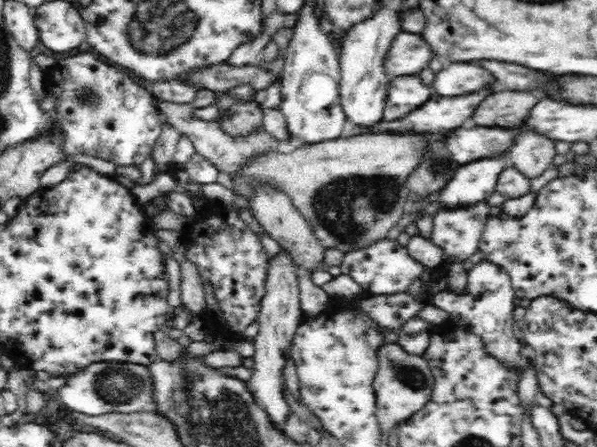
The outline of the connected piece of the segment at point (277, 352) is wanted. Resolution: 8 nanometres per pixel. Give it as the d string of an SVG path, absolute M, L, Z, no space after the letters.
M282 252L276 260L272 260L266 280L266 295L262 300L262 308L258 316L259 333L252 339L255 352L252 354L252 374L246 380L246 391L250 393L256 407L264 413L267 422L273 428L282 429L282 424L293 414L288 396L286 396L286 378L284 370L288 364L288 354L292 342L305 317L299 301L299 288L295 279L296 267L289 256Z

